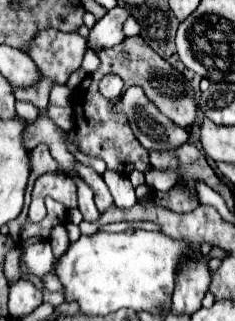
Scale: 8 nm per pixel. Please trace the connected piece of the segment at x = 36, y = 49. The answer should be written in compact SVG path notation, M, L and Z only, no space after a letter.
M45 29L33 39L29 57L37 63L43 77L51 77L53 83L65 85L69 75L81 67L85 51L87 43L79 33Z

